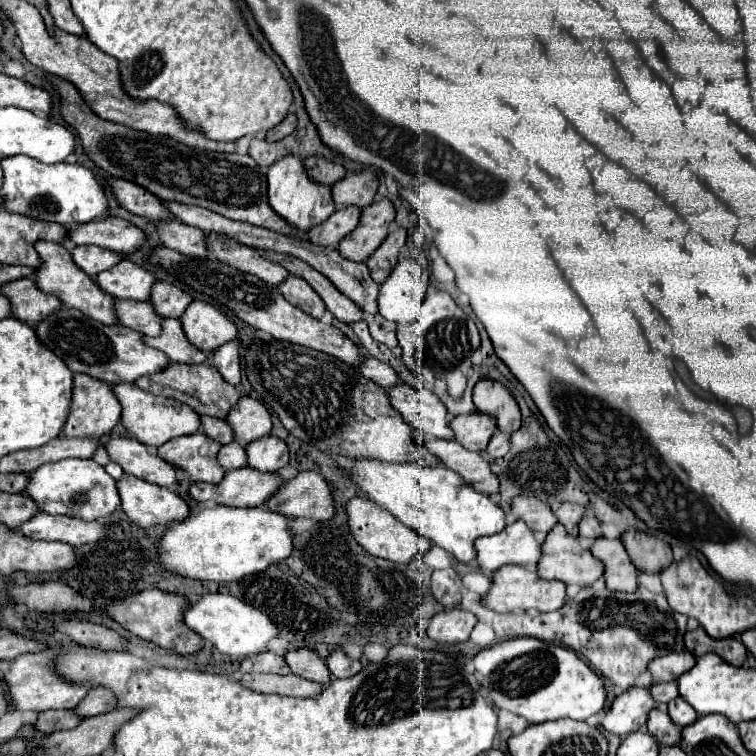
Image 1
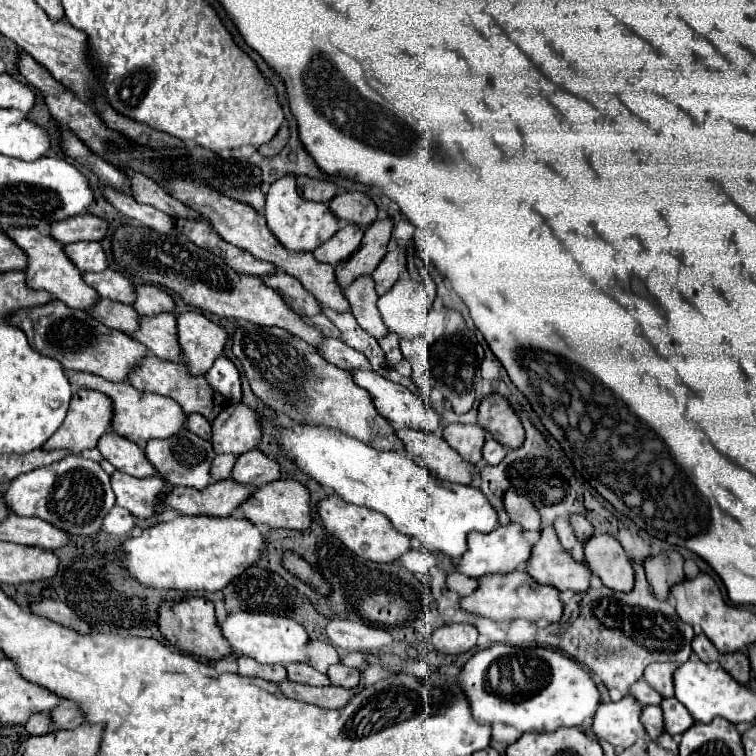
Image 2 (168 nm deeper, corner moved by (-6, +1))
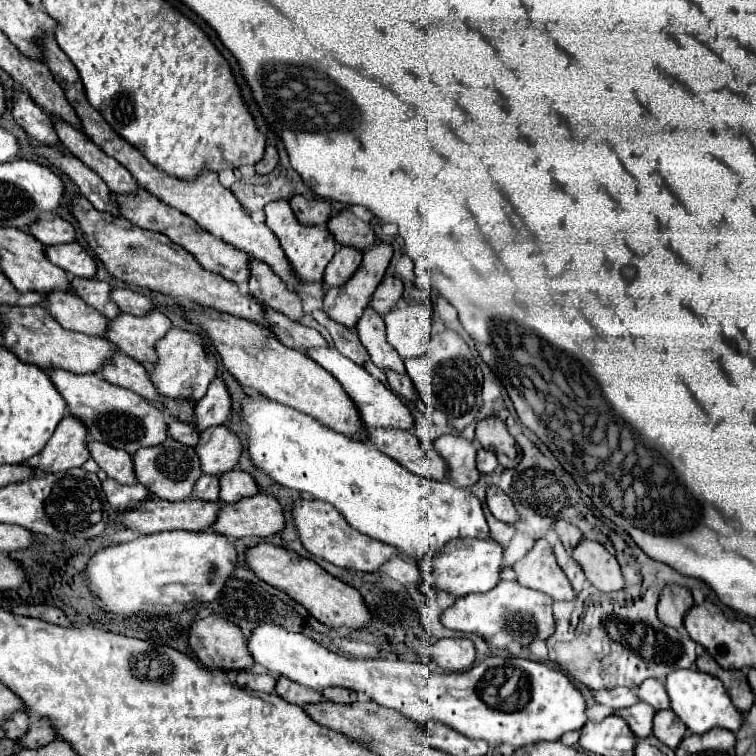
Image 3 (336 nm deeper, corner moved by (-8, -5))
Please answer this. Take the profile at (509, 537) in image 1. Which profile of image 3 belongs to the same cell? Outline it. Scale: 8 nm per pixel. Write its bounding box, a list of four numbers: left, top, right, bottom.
[418,538,502,598]

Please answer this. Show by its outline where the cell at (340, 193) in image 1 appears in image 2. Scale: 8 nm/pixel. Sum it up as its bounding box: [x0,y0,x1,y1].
[328,190,378,228]

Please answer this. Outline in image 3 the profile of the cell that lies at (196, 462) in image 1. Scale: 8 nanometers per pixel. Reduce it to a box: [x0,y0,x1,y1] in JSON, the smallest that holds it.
[132,438,202,500]

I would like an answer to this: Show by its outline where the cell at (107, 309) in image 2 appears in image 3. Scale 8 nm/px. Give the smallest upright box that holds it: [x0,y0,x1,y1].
[46,292,108,336]

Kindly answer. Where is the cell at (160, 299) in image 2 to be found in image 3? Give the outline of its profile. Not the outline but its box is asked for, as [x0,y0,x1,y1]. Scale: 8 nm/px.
[110,288,152,316]

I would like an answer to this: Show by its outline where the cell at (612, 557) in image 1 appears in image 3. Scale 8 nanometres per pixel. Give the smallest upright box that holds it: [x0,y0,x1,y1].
[572,540,624,592]

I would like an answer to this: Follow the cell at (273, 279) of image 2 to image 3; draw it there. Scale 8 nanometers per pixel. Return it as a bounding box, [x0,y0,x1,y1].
[250,258,304,320]

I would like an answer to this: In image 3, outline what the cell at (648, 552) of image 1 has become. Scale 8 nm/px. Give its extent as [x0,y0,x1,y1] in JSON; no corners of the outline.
[658,586,694,628]

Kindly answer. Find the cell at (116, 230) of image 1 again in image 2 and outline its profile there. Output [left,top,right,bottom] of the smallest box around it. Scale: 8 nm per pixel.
[52,214,108,244]

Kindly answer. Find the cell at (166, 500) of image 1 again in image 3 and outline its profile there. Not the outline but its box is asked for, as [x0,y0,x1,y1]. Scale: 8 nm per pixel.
[102,478,150,510]

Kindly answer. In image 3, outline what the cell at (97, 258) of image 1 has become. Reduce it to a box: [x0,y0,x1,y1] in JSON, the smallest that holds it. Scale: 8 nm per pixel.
[44,244,96,278]

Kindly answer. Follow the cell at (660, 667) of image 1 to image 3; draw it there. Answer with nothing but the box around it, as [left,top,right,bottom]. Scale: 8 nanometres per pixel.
[636,680,670,710]

